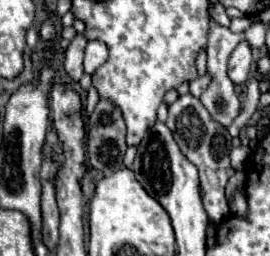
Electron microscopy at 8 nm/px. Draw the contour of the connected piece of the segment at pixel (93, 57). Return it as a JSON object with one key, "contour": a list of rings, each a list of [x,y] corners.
{"contour":[[[99,40],[89,42],[85,48],[85,72],[93,74],[101,64],[105,64],[107,56],[109,56],[109,50],[105,42],[99,42]]]}

